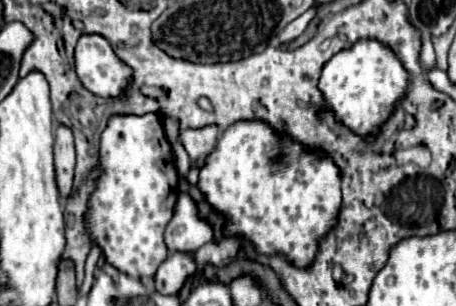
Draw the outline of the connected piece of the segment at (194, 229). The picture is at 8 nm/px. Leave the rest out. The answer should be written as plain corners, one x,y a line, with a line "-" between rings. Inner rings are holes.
181,192
173,210
173,218
165,228
165,244
171,252
197,250
205,242
213,240
213,224
197,216
195,200

